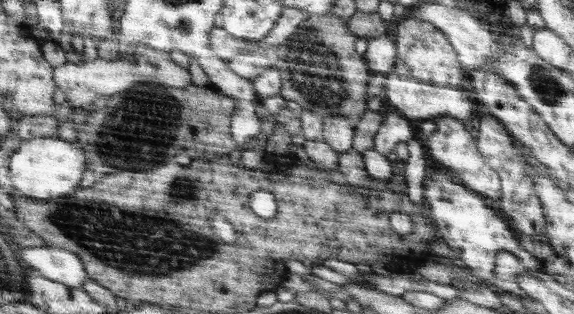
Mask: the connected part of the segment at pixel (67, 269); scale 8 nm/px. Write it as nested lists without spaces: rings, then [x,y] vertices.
[[[44,245],[43,247],[16,250],[16,253],[22,264],[27,267],[31,266],[45,278],[52,279],[53,282],[59,282],[64,286],[81,289],[88,278],[83,260],[73,252]]]

